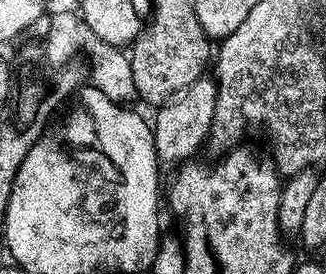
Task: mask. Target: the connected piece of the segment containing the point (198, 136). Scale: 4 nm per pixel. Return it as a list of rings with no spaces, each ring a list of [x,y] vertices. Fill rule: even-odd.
[[[203,78],[192,82],[183,92],[178,93],[169,100],[167,104],[161,105],[158,112],[152,116],[152,127],[154,129],[154,145],[158,155],[159,165],[163,169],[177,169],[179,166],[193,161],[194,156],[201,150],[202,144],[207,143],[210,135],[210,127],[214,121],[216,110],[217,83],[213,79]]]

